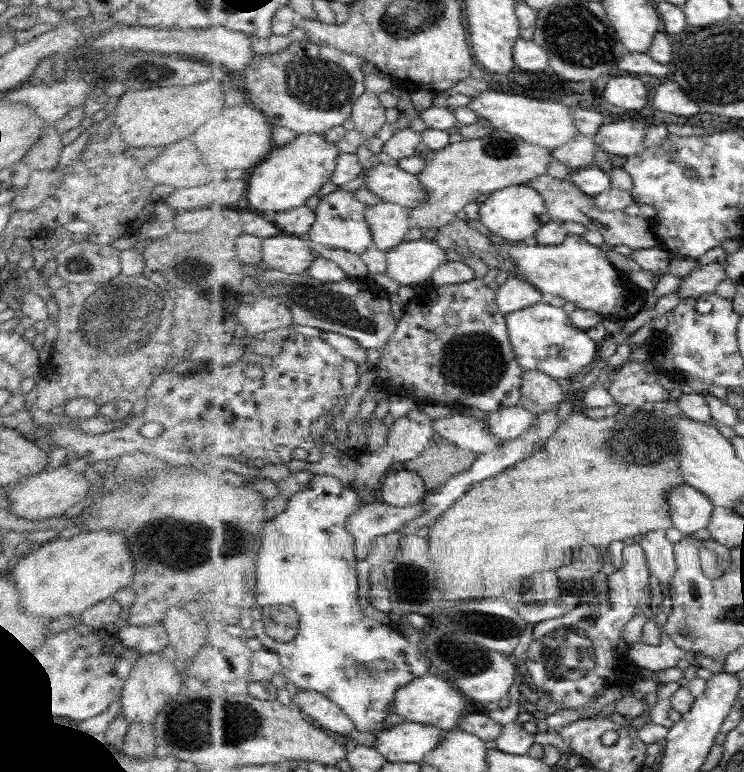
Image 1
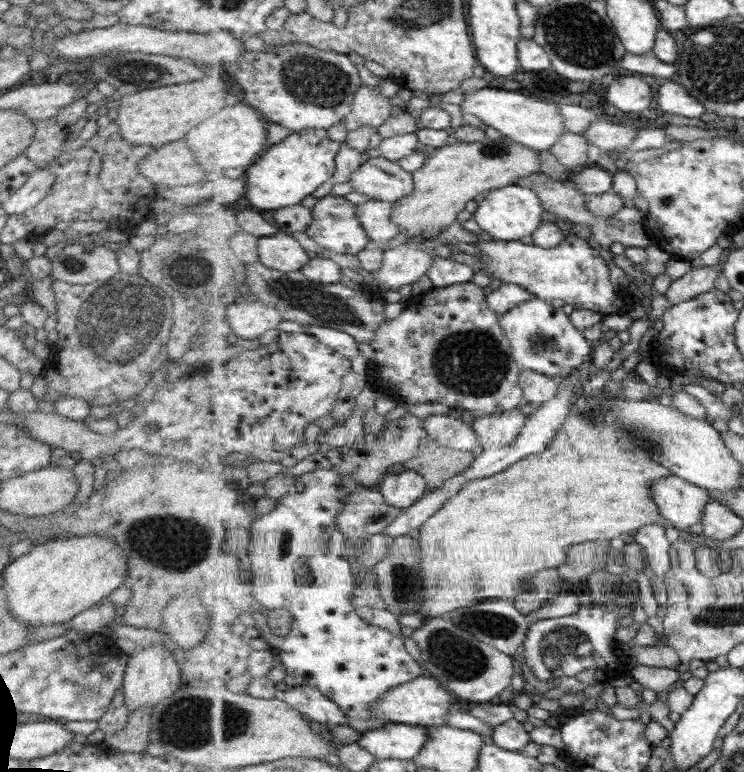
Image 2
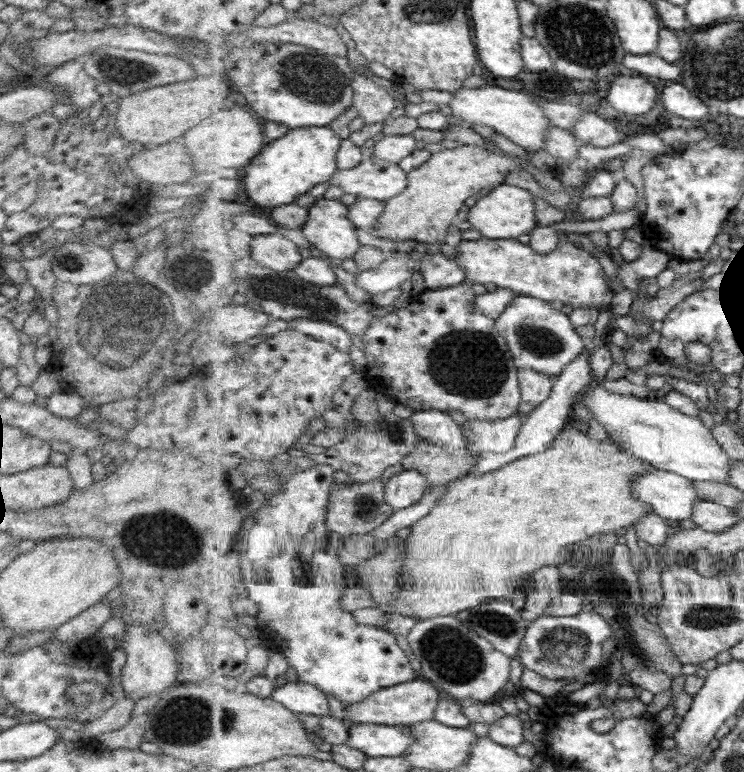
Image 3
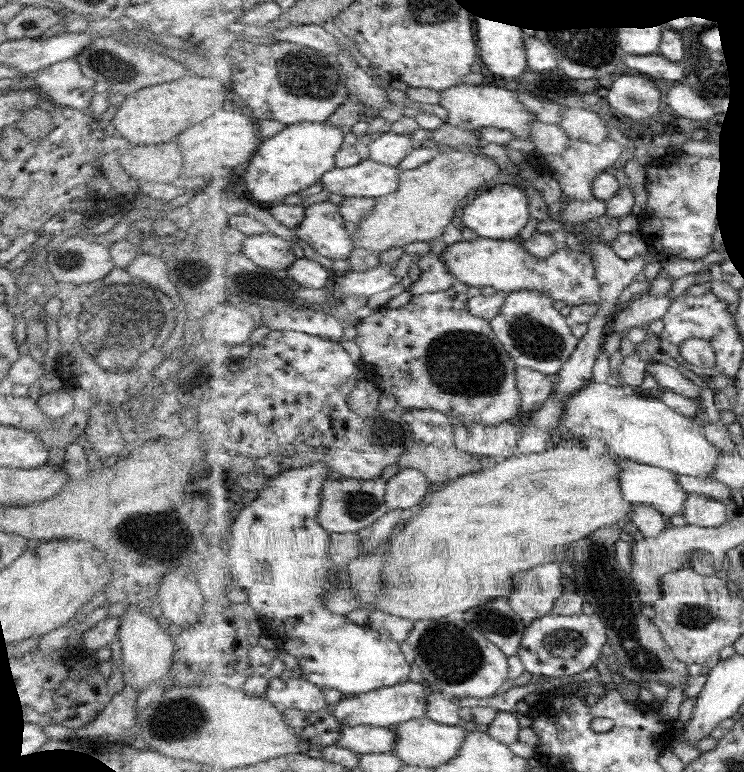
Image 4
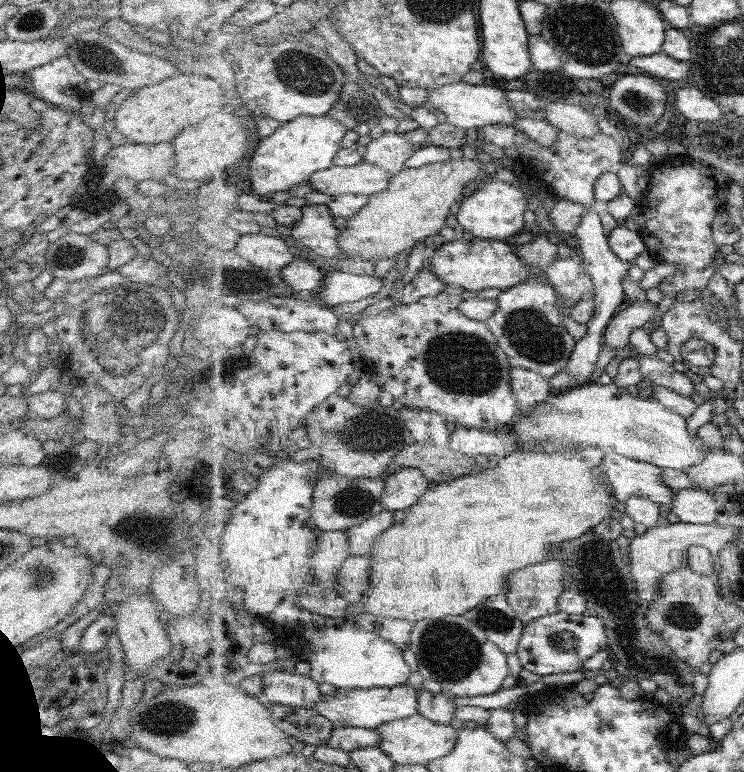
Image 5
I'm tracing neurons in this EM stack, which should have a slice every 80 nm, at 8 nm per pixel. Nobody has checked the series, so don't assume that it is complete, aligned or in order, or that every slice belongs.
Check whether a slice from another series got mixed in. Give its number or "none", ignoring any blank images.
none

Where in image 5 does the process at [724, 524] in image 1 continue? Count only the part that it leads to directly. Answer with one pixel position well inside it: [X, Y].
[691, 506]

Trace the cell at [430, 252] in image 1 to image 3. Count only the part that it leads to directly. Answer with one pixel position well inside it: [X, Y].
[390, 275]

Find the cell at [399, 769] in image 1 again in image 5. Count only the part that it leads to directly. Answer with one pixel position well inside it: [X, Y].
[374, 762]

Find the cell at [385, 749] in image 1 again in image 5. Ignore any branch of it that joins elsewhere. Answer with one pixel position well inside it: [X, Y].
[348, 739]

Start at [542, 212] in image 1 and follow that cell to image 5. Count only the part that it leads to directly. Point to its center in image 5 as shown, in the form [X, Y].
[496, 213]

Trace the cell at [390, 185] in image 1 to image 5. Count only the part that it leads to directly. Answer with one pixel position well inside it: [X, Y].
[366, 179]

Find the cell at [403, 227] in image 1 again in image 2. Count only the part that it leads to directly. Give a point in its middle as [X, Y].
[376, 216]

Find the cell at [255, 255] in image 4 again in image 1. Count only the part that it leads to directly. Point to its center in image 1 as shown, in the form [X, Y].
[288, 254]

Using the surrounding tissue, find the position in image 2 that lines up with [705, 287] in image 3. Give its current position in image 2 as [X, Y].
[705, 287]

